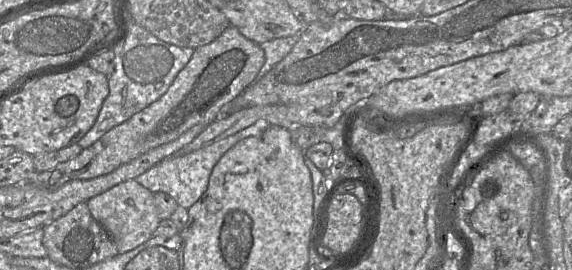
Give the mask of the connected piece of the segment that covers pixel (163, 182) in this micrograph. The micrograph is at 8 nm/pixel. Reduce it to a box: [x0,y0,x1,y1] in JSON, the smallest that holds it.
[135,119,269,209]

